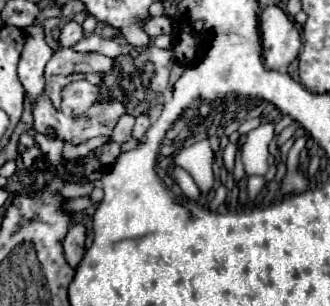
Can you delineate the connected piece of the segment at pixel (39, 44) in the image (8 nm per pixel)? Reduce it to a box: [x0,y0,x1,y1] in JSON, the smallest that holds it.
[18,18,52,106]

